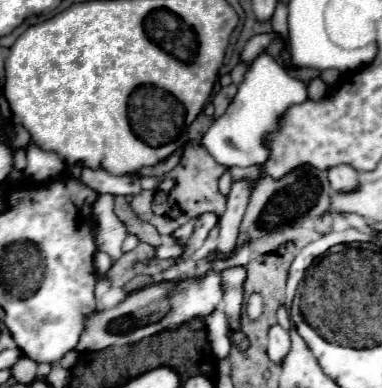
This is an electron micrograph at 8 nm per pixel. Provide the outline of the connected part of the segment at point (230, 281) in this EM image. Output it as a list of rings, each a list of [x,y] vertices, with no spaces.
[[[229,266],[221,272],[223,306],[229,322],[229,338],[237,350],[245,352],[249,348],[249,338],[241,330],[241,310],[243,310],[243,284],[247,280],[245,266]]]

